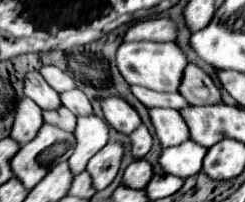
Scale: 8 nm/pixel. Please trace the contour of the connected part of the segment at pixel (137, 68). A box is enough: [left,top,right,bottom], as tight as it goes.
[116,42,186,92]

